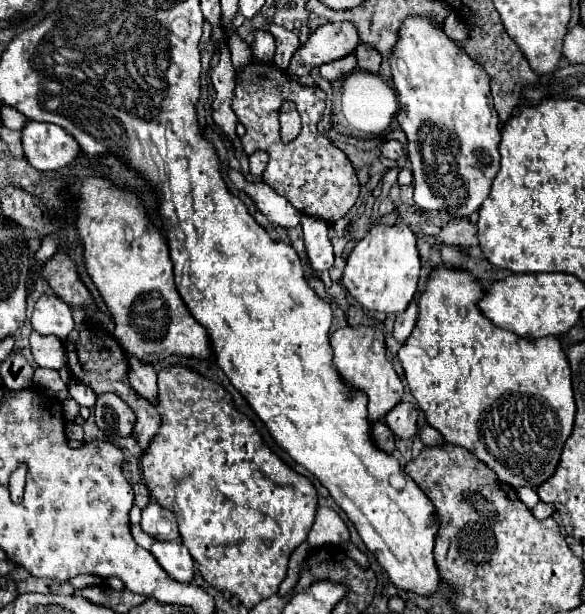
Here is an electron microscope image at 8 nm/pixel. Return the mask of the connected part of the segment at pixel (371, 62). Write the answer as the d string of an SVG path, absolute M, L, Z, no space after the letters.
M358 44L358 48L354 50L354 54L356 54L356 58L358 58L358 68L360 68L360 70L378 74L380 62L382 62L382 56L380 56L378 50L374 50L374 48L368 46L368 44Z

